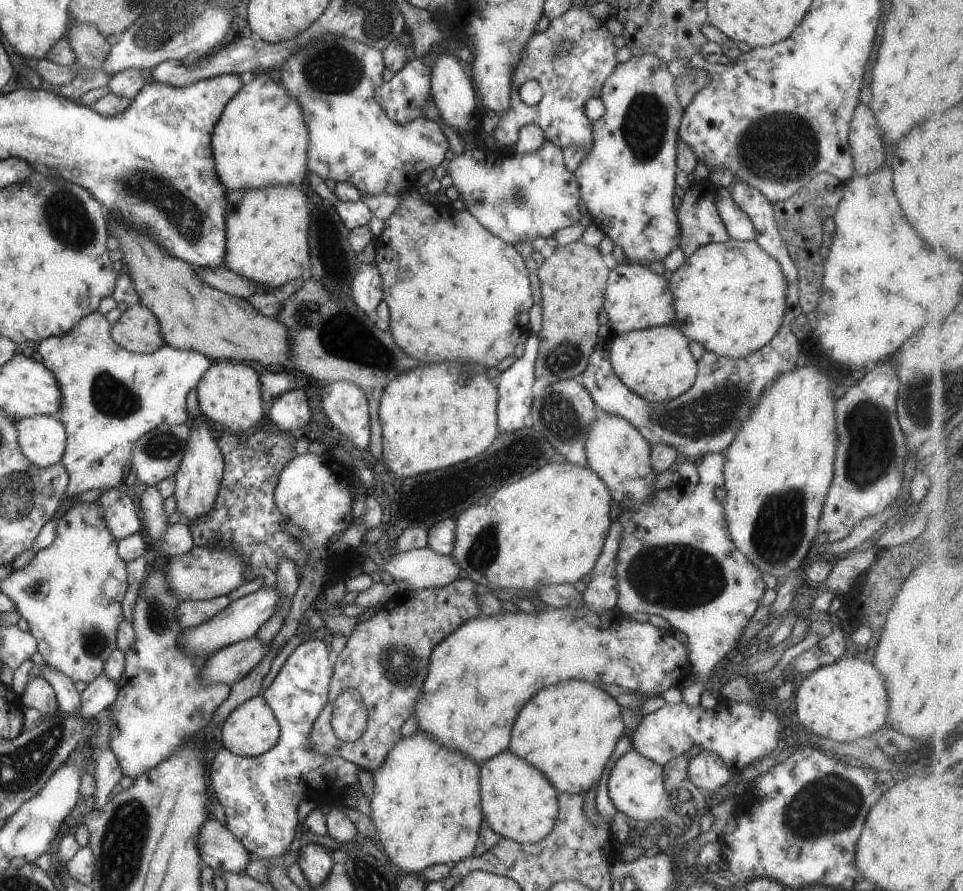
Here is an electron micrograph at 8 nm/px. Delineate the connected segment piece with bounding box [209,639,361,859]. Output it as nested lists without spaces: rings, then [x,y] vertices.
[[[305,640],[301,642],[277,672],[270,687],[263,690],[263,699],[267,702],[269,708],[273,712],[273,716],[277,720],[280,734],[277,743],[273,748],[267,750],[263,755],[253,757],[236,756],[227,750],[221,748],[217,752],[211,767],[209,768],[209,780],[211,782],[211,790],[215,791],[217,802],[223,807],[225,814],[225,828],[227,831],[245,848],[250,857],[258,857],[259,859],[267,859],[270,857],[282,857],[289,850],[289,845],[297,836],[299,824],[296,817],[296,806],[299,803],[295,790],[299,790],[301,794],[301,784],[303,790],[307,790],[307,786],[315,788],[315,778],[323,776],[323,774],[315,774],[317,770],[321,772],[338,771],[347,777],[351,791],[360,790],[358,784],[357,772],[361,770],[352,763],[342,761],[338,757],[324,756],[315,752],[309,745],[309,732],[315,722],[315,718],[323,709],[327,701],[328,686],[332,676],[331,662],[329,662],[329,652],[327,646],[321,640]]]

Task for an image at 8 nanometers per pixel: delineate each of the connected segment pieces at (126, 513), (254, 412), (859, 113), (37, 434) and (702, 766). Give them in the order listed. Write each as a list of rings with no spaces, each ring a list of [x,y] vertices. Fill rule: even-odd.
[[[116,488],[103,490],[94,503],[103,508],[103,522],[109,533],[118,541],[141,531],[141,521],[133,500]]]
[[[227,360],[213,361],[200,377],[196,391],[201,415],[207,417],[212,425],[217,422],[226,431],[241,434],[264,421],[259,378],[251,366]]]
[[[858,102],[853,108],[848,130],[847,139],[851,152],[853,176],[865,176],[884,162],[882,140],[875,126],[875,118],[867,105]]]
[[[34,415],[15,424],[19,449],[31,464],[46,468],[59,462],[66,446],[66,437],[56,417]]]
[[[694,751],[687,764],[687,778],[702,793],[711,793],[724,786],[731,779],[731,771],[709,752]]]

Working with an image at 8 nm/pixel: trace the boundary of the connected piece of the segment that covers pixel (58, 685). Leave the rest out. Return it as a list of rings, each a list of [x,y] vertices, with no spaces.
[[[47,665],[39,668],[39,675],[45,678],[55,692],[58,712],[67,714],[77,714],[81,696],[75,690],[74,683],[55,668],[49,668]]]

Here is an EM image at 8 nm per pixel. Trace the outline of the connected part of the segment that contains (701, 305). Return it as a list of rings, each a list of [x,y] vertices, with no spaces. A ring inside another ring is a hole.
[[[731,239],[709,242],[684,256],[683,264],[669,276],[675,322],[688,342],[699,343],[705,352],[723,358],[743,358],[762,348],[781,327],[785,309],[786,282],[779,264],[754,241]]]

